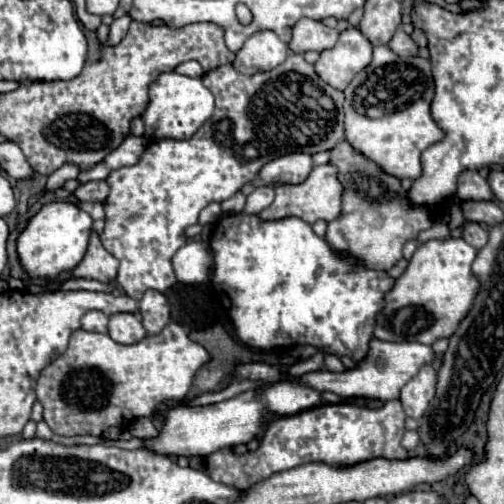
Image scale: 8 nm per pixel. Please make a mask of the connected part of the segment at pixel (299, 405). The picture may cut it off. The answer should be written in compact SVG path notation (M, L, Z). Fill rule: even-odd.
M297 382L273 384L263 392L263 396L265 404L275 416L293 416L321 404L321 396L317 390L305 388Z

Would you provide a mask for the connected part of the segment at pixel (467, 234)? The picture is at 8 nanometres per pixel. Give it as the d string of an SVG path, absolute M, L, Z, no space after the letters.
M467 222L465 230L463 230L463 240L467 244L471 244L473 248L481 250L487 244L487 240L489 240L489 232L485 228L477 226L477 222Z

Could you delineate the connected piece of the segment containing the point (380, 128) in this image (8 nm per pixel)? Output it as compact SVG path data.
M377 46L371 64L345 88L345 140L363 156L369 156L389 176L419 178L421 152L443 138L429 114L435 94L431 64L425 58L401 58L387 46Z

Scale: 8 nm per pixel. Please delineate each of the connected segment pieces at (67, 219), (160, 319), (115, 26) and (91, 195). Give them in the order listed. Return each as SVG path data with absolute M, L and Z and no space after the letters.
M71 202L45 204L17 236L17 256L23 272L31 280L55 280L59 274L73 270L85 256L91 226L91 216Z
M149 290L139 302L139 314L141 314L141 322L147 334L157 334L169 322L171 308L169 308L167 298L161 292Z
M121 16L121 18L117 18L117 20L109 26L109 36L107 36L107 40L103 42L103 46L119 44L119 42L125 38L125 34L127 34L129 22L131 22L131 18L129 18L129 16Z
M101 180L101 182L87 182L87 184L81 184L73 194L75 194L77 200L103 202L107 198L107 194L109 194L109 186L105 184L105 180Z

